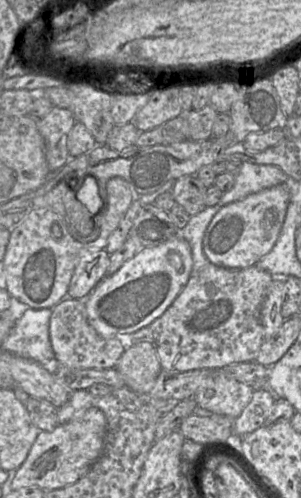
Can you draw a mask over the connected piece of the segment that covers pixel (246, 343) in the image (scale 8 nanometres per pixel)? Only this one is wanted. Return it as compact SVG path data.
M199 236L190 237L189 241L195 269L171 306L149 326L162 371L218 369L253 361L266 339L260 309L275 276L257 266L241 269L217 266L206 260Z

